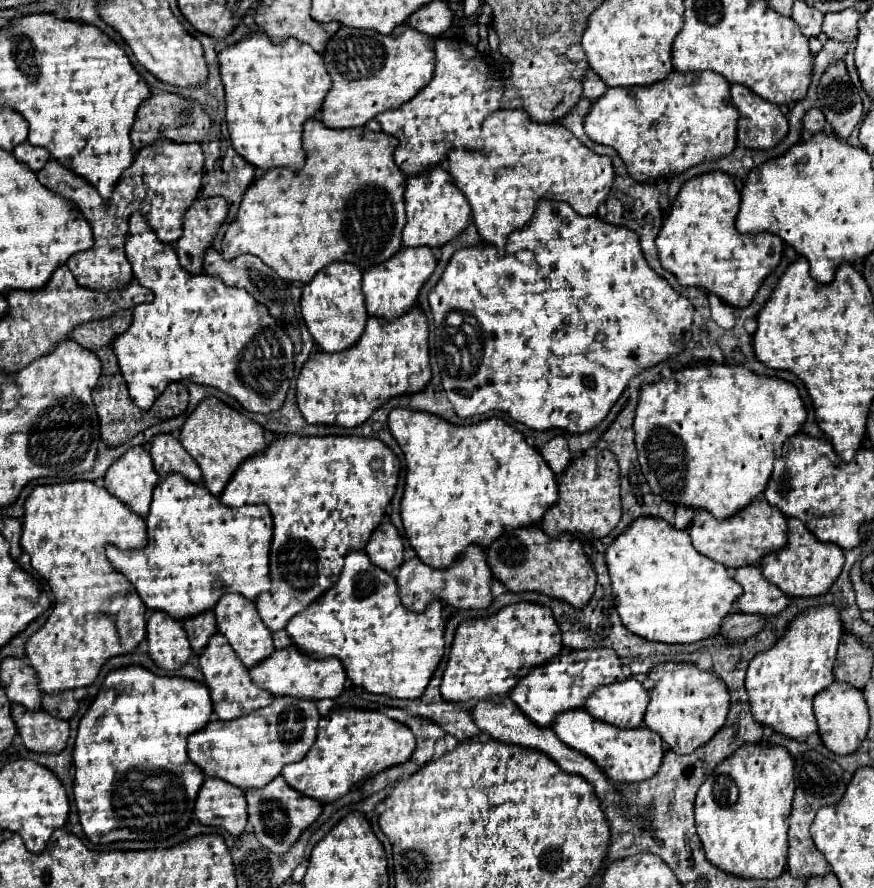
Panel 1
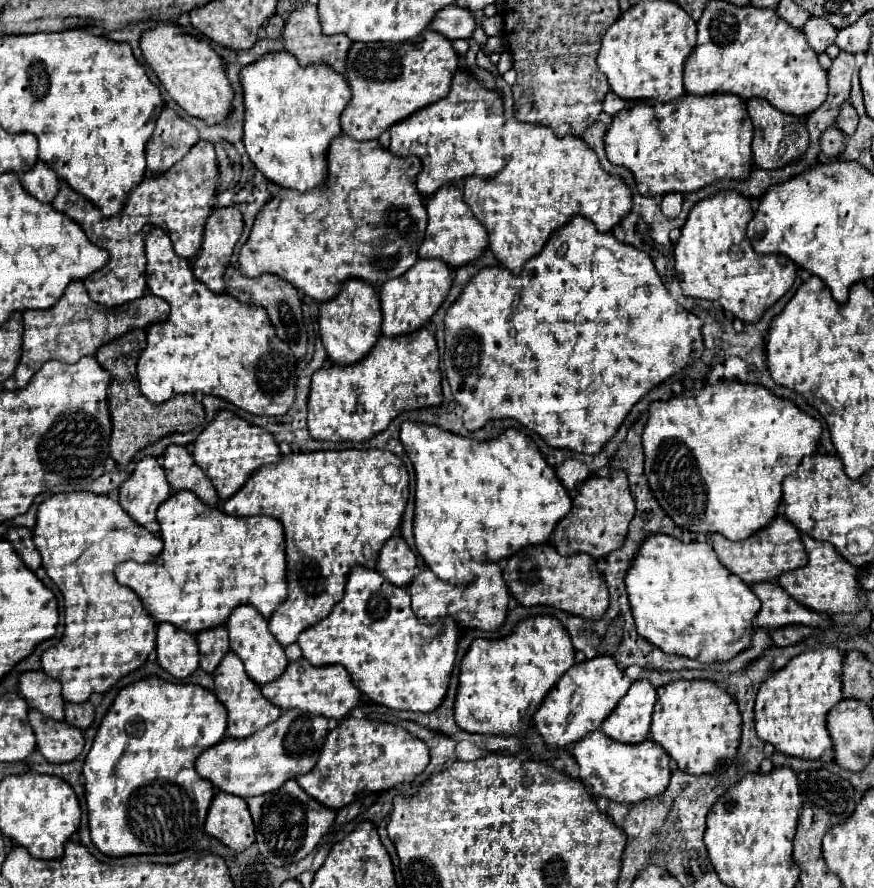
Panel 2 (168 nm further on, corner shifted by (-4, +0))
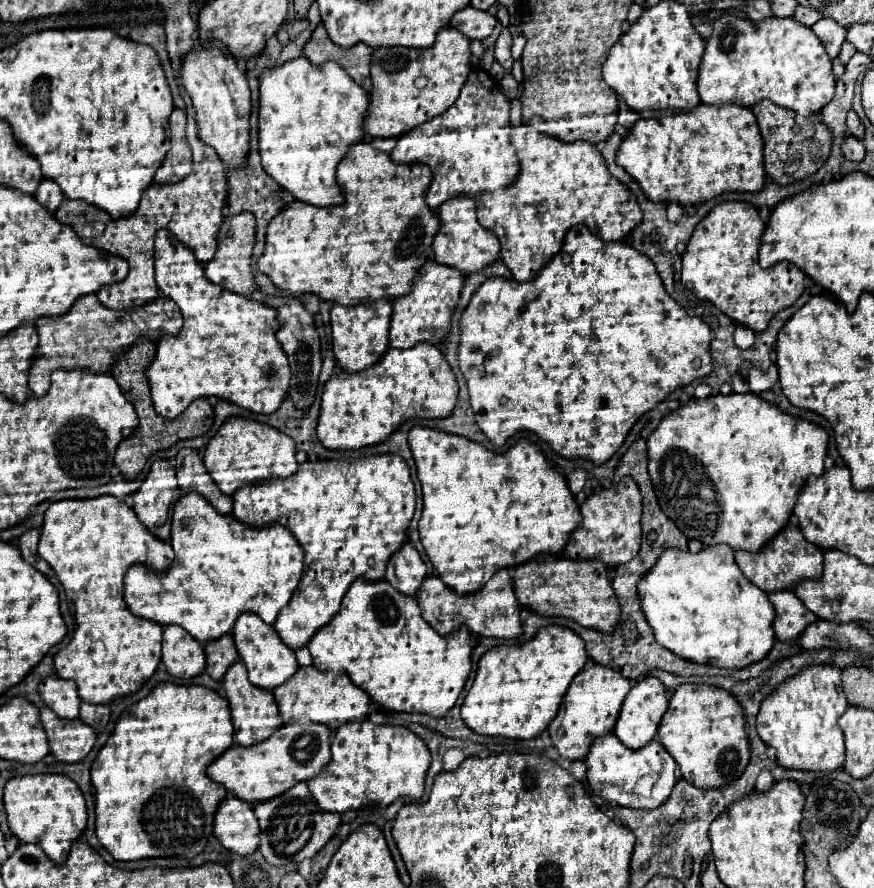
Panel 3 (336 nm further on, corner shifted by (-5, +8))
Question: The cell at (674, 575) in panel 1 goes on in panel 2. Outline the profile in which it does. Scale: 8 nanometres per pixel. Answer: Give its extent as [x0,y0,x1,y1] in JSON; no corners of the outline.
[626,535,760,663]

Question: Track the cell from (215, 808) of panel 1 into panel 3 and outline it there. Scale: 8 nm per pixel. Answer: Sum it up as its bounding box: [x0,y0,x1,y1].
[213,797,259,855]

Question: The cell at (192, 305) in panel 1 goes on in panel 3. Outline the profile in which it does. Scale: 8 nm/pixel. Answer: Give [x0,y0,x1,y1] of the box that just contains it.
[147,229,289,419]

